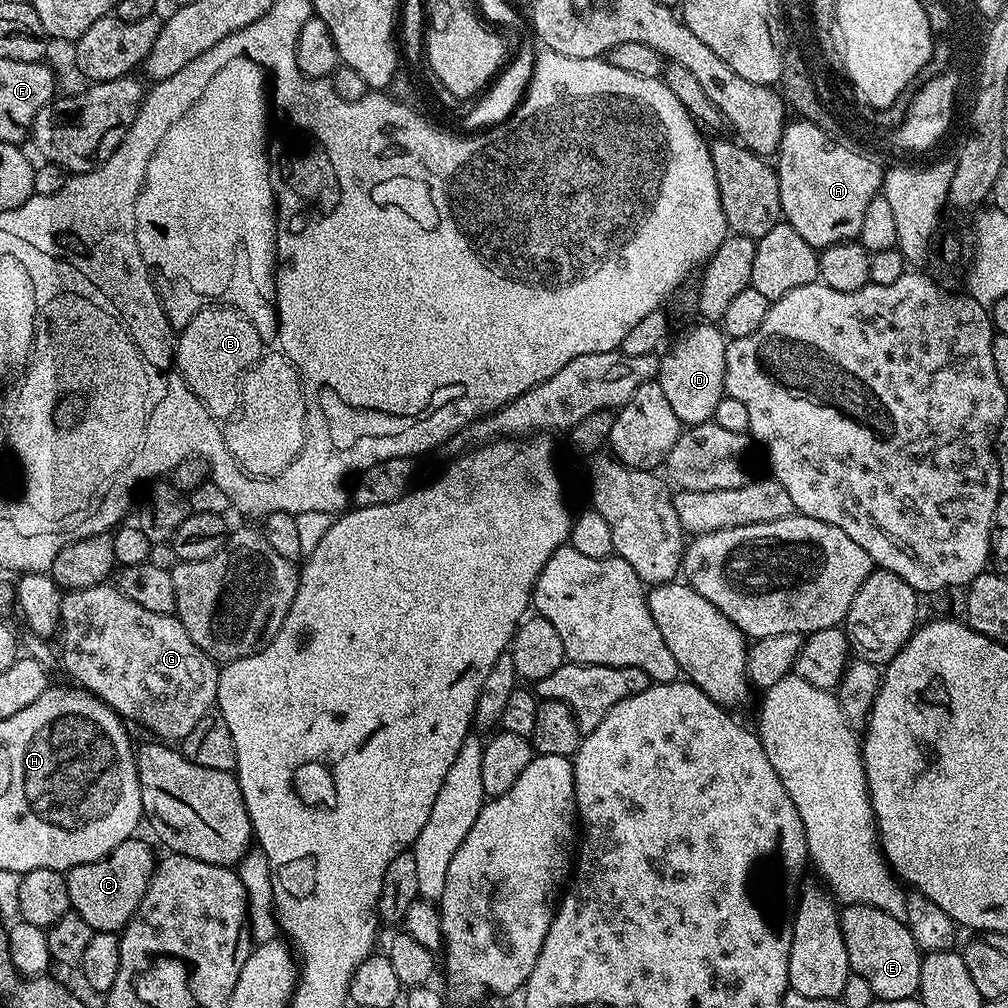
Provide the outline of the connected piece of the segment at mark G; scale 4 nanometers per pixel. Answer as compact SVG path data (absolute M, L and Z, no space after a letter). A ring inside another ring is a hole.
M111 583L95 584L89 588L74 588L65 591L61 595L60 627L58 629L59 640L60 648L58 644L58 652L59 655L60 652L64 655L64 668L76 679L73 681L79 687L83 688L85 692L91 692L92 695L97 696L102 703L111 706L125 721L131 722L133 720L134 723L141 724L144 728L149 728L156 735L153 737L159 738L161 741L179 742L184 740L186 734L190 734L190 730L194 730L194 726L198 726L198 722L202 722L202 718L213 711L216 703L216 695L218 694L218 678L220 677L220 668L217 661L210 659L198 646L194 646L190 634L186 634L182 622L177 620L175 615L146 610L146 606L138 606L138 602L126 598L126 594L119 592Z

